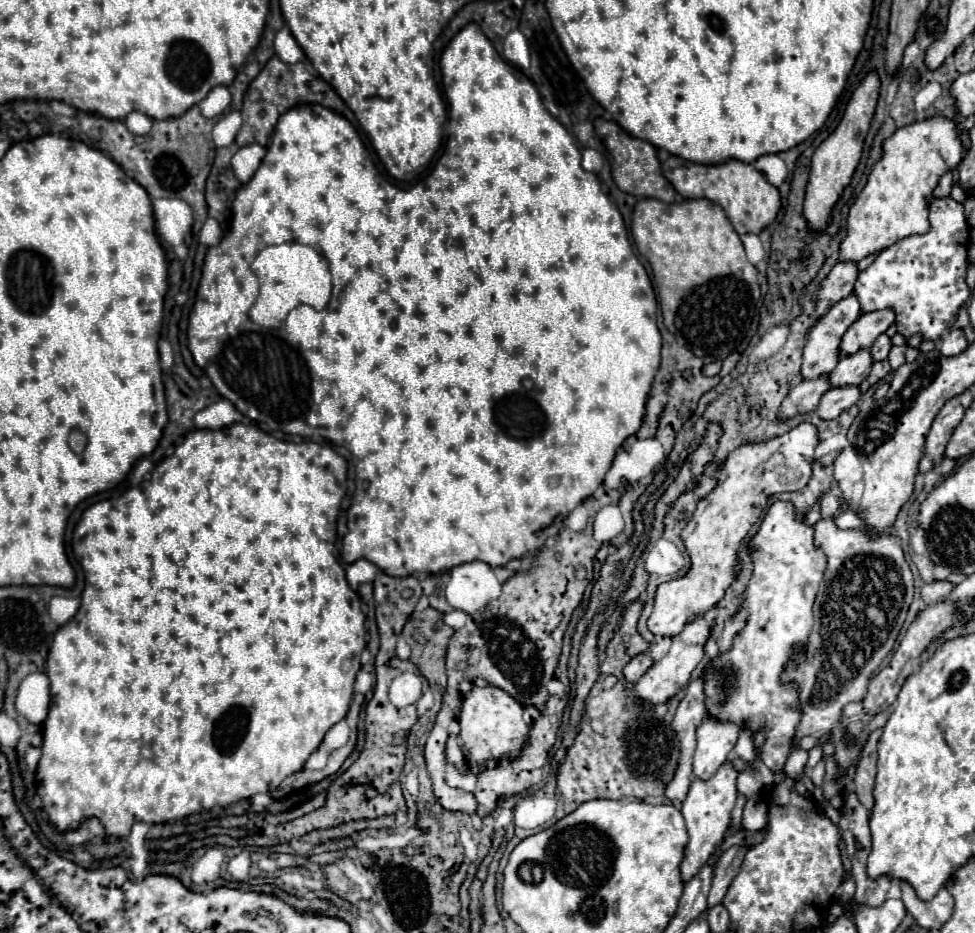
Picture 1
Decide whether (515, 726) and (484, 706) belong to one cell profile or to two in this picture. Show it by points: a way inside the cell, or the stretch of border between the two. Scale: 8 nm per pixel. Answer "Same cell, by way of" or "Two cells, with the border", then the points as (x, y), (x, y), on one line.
Same cell, by way of (504, 710)

